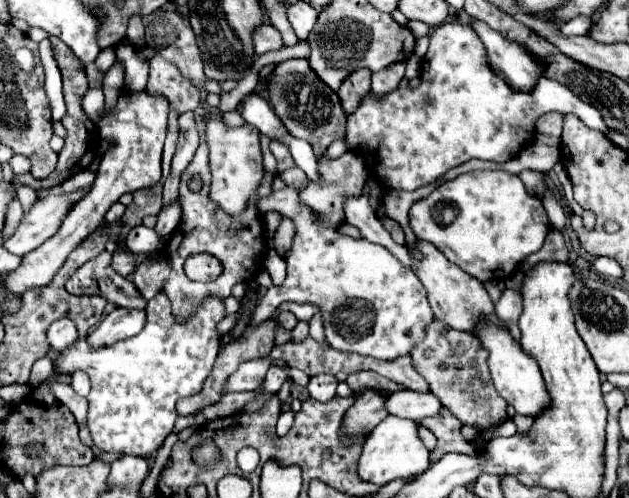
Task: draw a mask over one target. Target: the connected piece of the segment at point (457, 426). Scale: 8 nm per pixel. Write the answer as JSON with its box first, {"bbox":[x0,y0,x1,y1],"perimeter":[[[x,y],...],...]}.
{"bbox":[421,407,479,463],"perimeter":[[[445,407],[433,419],[423,419],[421,425],[427,427],[437,437],[437,447],[435,447],[435,451],[431,451],[431,463],[439,461],[443,455],[447,455],[451,451],[467,453],[467,455],[479,453],[475,447],[471,447],[469,441],[463,439],[461,421]]]}

